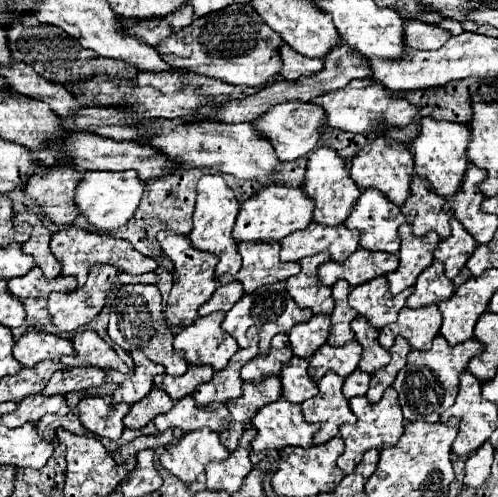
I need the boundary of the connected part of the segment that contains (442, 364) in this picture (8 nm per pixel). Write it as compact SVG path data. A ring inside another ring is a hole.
M436 336L430 350L410 350L406 366L398 372L394 380L394 388L400 396L402 412L408 422L424 420L424 422L438 422L440 414L448 410L458 394L458 376L466 370L466 364L474 354L482 350L482 342L472 338L464 344L450 346L444 336Z

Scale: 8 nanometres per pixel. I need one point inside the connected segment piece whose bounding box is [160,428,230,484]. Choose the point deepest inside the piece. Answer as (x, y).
(188, 458)

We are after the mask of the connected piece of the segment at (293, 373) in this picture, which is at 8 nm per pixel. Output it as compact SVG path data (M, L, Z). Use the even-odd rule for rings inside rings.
M292 356L292 360L280 372L282 380L282 396L288 402L302 404L304 400L318 394L316 382L308 376L308 360Z

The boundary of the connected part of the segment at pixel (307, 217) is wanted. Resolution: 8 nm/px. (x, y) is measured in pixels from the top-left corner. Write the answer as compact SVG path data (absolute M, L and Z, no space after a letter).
M272 182L272 184L266 184L264 188L260 188L256 194L252 194L240 206L232 236L236 242L282 240L284 236L288 236L296 230L304 230L312 220L312 210L314 210L314 202L306 196L306 192L302 188L290 188L280 182Z

